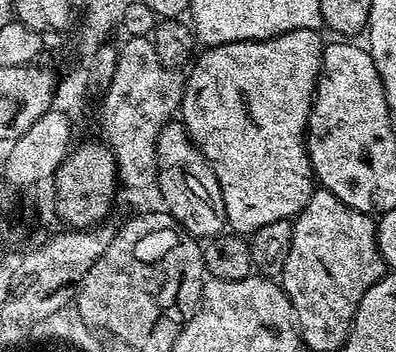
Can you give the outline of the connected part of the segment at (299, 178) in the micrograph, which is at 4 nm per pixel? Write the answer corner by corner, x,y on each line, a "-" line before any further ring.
302,29
267,41
213,45
194,58
191,74
186,74
181,120
217,175
225,199
227,223
236,234
250,235
265,227
265,223
291,221
299,216
317,188
311,160
307,158
307,120
311,118
315,85
323,66
325,41
319,36
320,30

